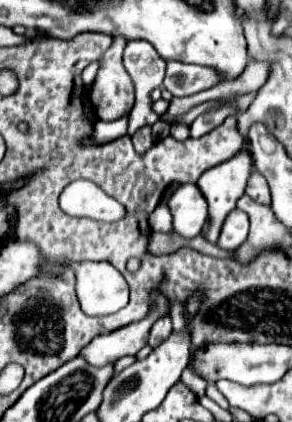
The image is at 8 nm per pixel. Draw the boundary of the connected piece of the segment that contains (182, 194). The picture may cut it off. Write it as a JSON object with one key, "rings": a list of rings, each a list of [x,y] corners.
{"rings":[[[182,183],[168,199],[164,199],[164,203],[170,207],[174,217],[172,231],[182,235],[184,239],[200,235],[200,229],[208,215],[208,203],[204,201],[204,197],[200,197],[196,183]]]}

